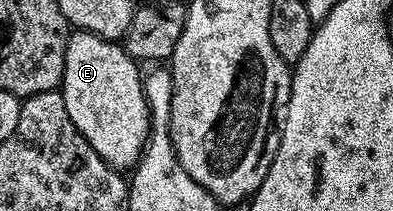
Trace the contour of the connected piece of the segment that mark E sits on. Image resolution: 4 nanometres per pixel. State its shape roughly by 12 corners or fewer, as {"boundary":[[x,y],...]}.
{"boundary":[[71,32],[68,119],[104,163],[133,170],[150,139],[139,62]]}

